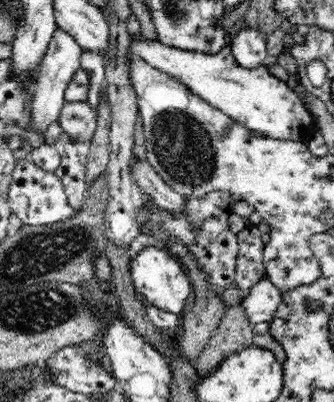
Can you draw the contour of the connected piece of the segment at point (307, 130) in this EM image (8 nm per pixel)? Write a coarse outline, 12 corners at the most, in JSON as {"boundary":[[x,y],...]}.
{"boundary":[[131,36],[132,56],[257,135],[306,143],[315,118],[263,64]]}

